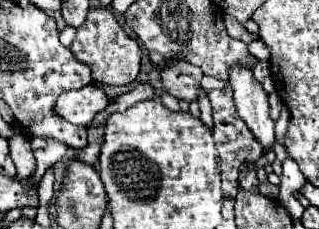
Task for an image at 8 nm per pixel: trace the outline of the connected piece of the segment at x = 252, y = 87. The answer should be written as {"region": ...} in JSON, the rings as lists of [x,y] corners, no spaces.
{"region":[[[235,64],[229,74],[229,84],[235,92],[235,104],[239,116],[251,128],[255,138],[273,148],[275,144],[275,122],[269,118],[267,92],[261,88],[261,82],[255,80],[249,66]]]}

